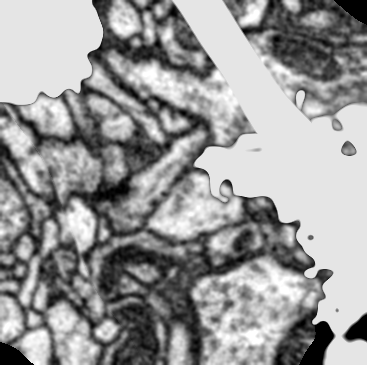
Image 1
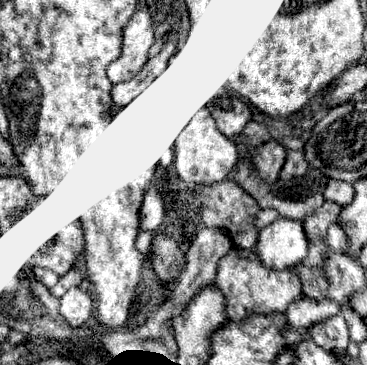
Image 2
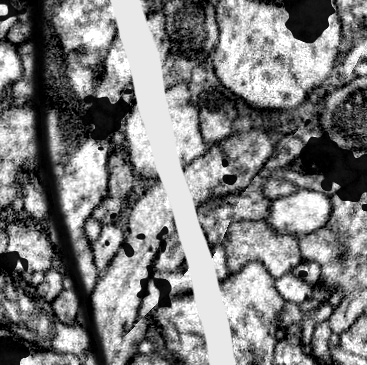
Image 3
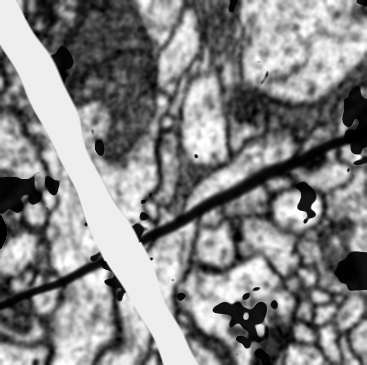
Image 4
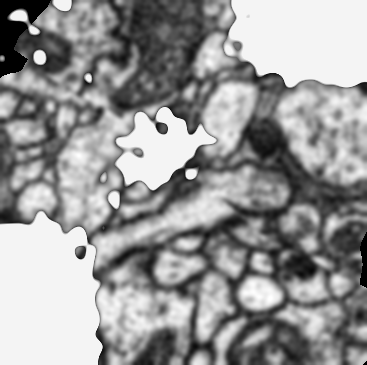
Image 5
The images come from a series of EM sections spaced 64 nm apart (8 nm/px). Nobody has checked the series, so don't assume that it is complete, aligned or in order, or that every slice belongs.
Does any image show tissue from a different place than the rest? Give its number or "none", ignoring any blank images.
none

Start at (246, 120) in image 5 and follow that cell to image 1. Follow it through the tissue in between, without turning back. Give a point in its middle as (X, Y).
(198, 205)

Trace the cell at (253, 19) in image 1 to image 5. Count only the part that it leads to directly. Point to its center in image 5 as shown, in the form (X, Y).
(21, 133)

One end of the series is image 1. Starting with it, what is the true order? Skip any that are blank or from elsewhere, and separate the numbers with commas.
1, 2, 3, 4, 5

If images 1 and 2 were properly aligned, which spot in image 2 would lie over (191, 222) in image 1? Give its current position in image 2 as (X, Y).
(215, 150)

